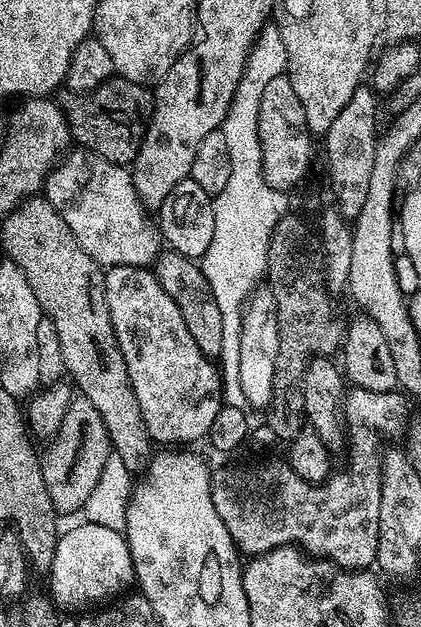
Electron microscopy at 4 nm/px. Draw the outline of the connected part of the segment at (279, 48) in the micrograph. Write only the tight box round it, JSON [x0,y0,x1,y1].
[200,22,287,410]

